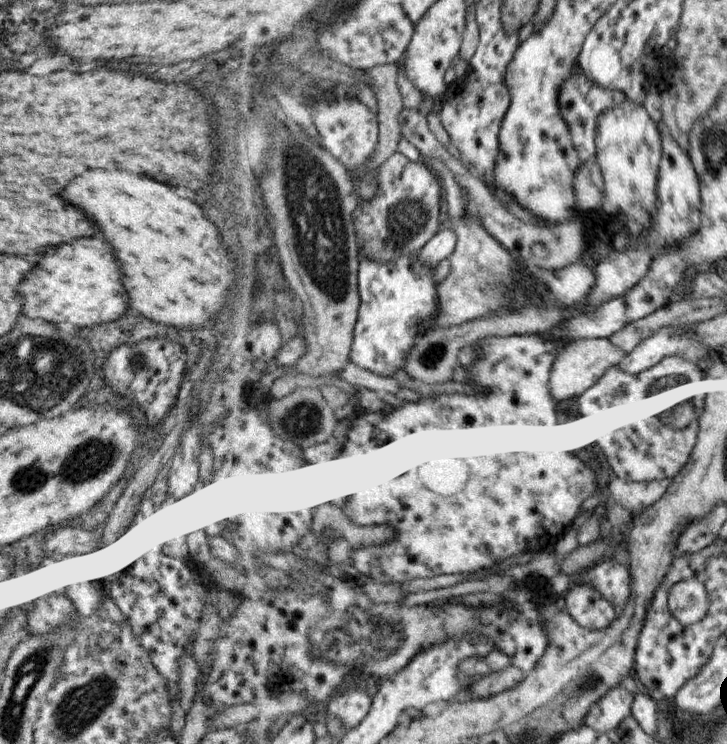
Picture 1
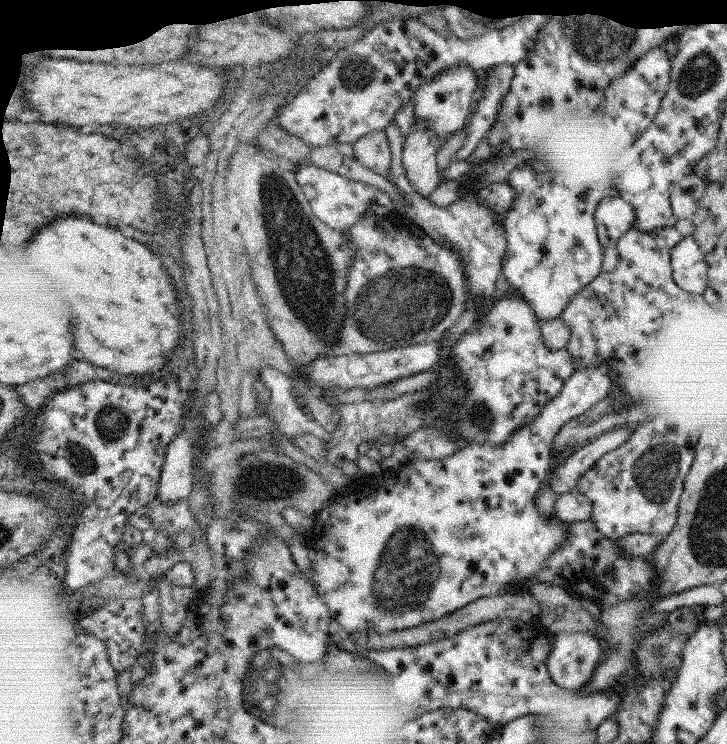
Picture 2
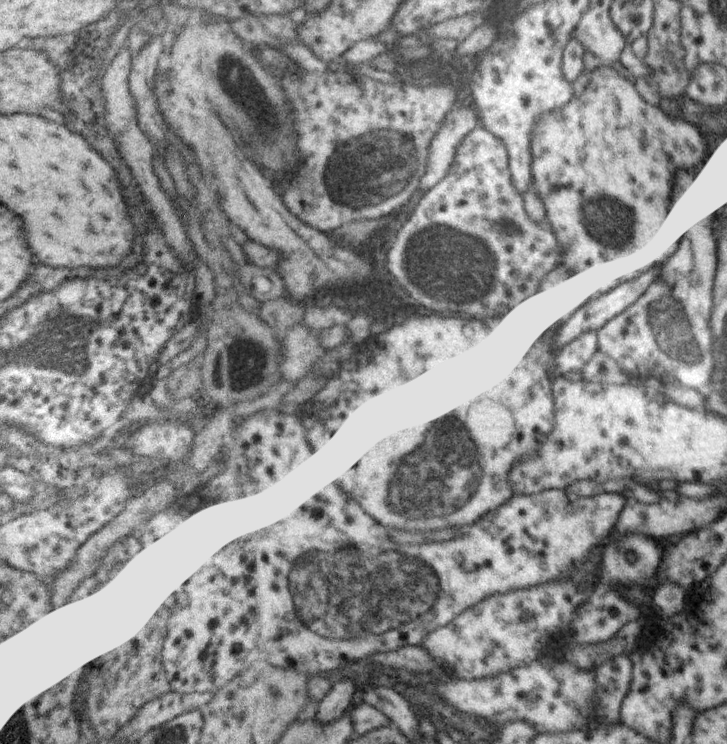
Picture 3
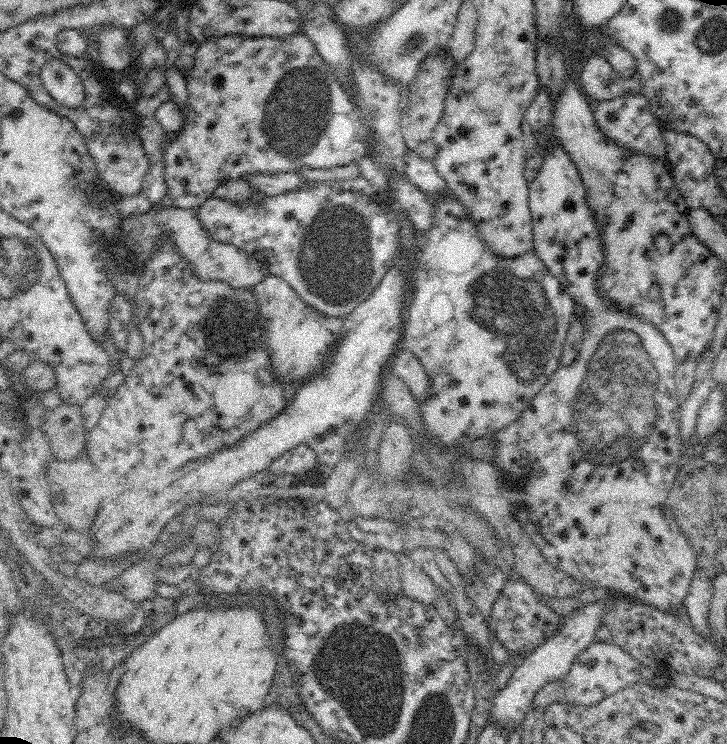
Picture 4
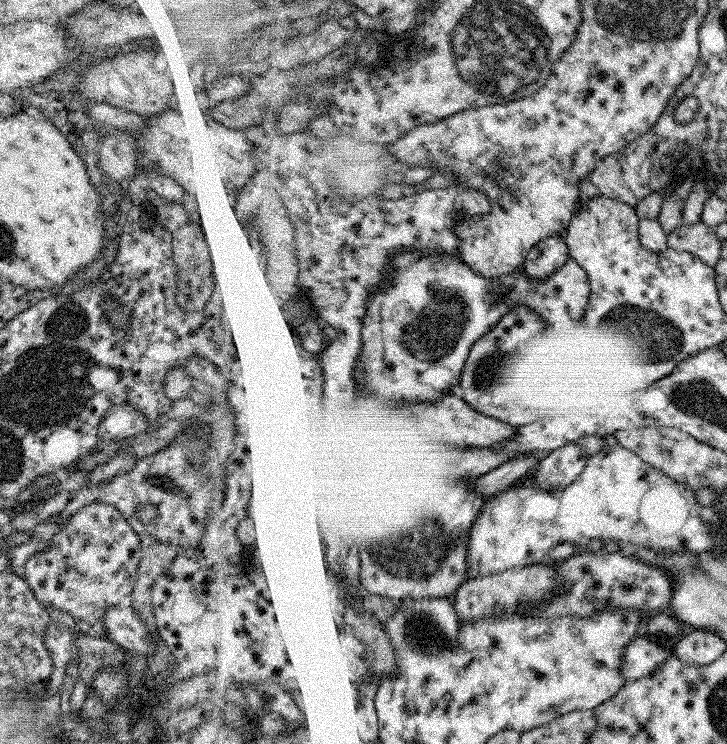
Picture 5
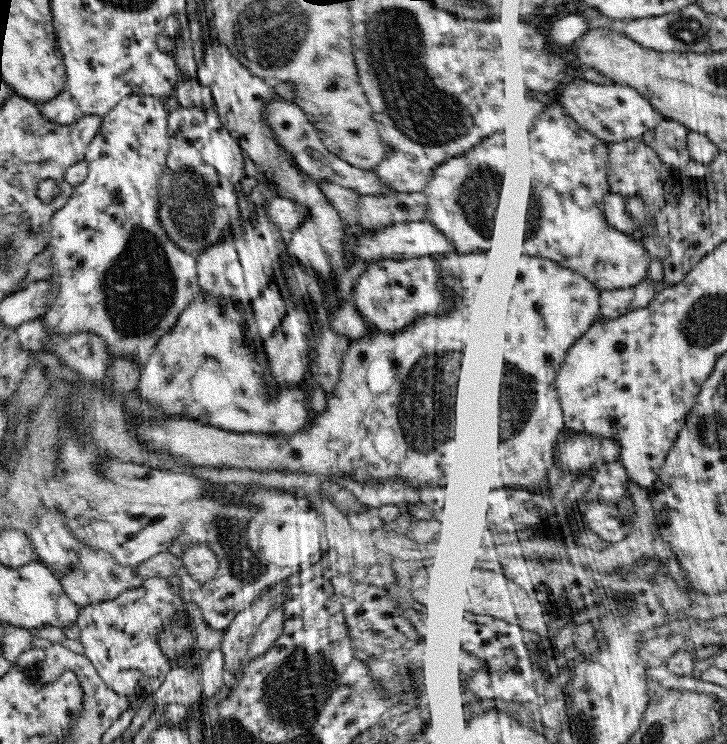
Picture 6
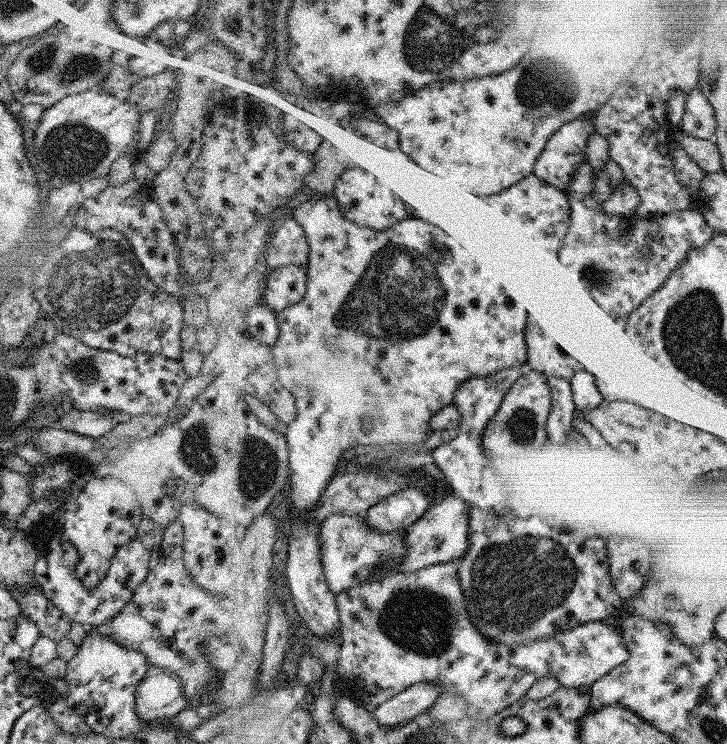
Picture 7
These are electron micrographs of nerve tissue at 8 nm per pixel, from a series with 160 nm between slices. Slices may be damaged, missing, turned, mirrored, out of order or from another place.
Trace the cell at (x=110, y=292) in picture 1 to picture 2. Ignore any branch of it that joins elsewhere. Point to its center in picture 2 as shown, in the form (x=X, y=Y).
(x=18, y=340)

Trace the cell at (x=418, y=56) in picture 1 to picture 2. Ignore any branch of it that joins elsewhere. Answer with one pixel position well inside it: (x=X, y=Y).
(x=445, y=102)

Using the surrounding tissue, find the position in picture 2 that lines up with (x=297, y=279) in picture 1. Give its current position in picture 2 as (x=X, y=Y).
(x=287, y=343)

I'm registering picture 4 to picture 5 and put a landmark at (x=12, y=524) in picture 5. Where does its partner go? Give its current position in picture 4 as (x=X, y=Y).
(x=492, y=707)

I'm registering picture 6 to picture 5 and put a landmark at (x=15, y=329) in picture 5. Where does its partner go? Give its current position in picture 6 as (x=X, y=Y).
(x=342, y=743)

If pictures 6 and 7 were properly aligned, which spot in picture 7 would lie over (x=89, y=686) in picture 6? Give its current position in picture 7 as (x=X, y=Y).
(x=29, y=612)

